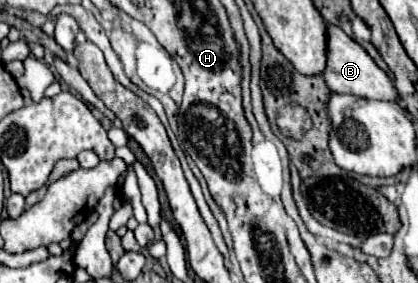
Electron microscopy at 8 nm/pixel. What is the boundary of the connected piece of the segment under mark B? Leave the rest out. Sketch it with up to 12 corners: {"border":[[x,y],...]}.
{"border":[[329,25],[323,73],[333,93],[399,101],[389,75]]}

